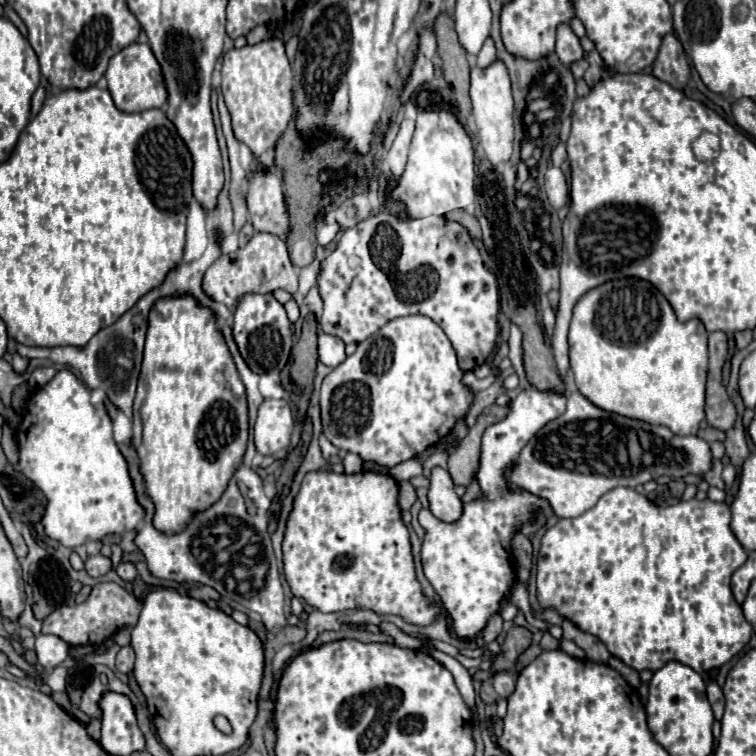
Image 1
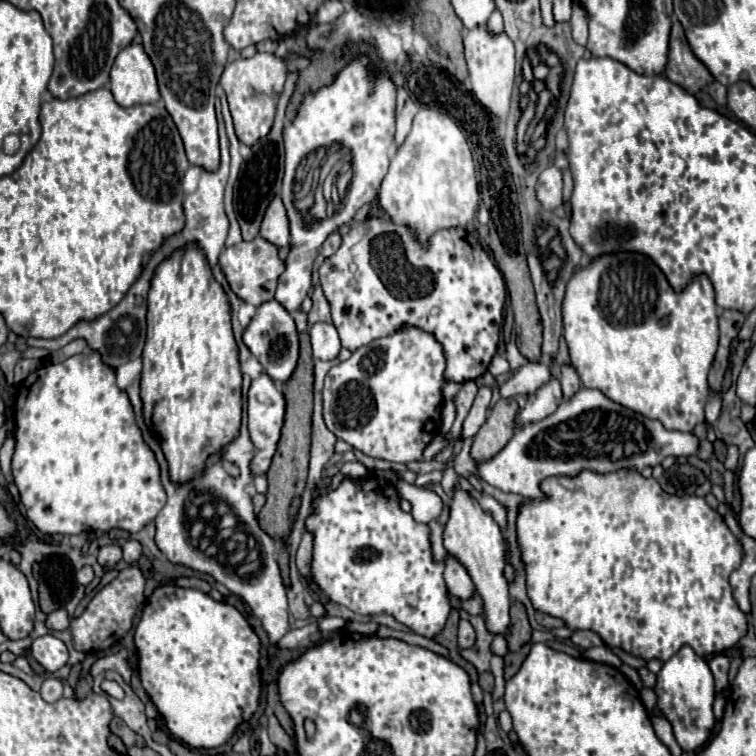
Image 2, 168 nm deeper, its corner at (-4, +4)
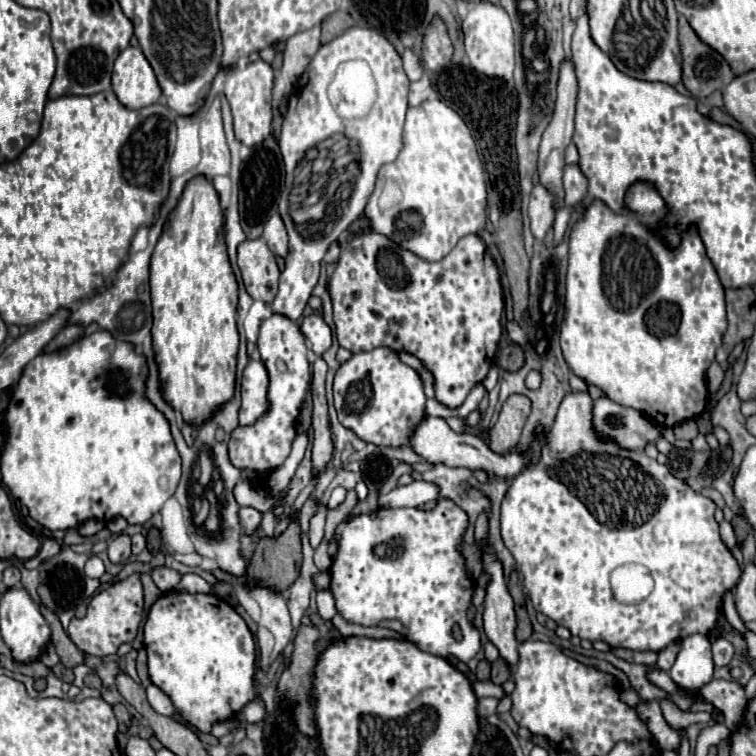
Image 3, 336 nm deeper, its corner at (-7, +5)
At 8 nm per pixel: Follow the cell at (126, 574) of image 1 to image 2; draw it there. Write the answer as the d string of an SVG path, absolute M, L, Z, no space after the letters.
M128 540L128 542L122 546L122 550L124 550L124 562L126 562L126 564L136 564L138 558L142 556L142 546L140 546L140 542L136 542L136 540Z

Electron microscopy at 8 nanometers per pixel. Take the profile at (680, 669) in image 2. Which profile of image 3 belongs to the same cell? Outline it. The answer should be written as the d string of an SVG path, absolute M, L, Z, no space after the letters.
M693 633L681 641L681 651L675 665L669 669L669 675L691 695L697 693L701 685L713 679L713 667L711 637Z

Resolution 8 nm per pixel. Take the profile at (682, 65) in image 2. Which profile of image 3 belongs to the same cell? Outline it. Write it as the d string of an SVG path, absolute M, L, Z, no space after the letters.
M679 15L679 43L683 53L683 85L691 95L705 99L733 81L735 75L729 63L697 37L683 15Z

